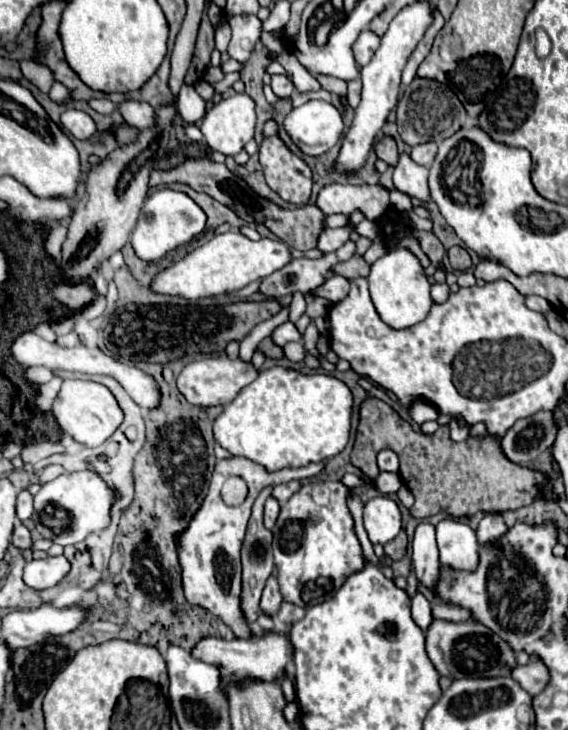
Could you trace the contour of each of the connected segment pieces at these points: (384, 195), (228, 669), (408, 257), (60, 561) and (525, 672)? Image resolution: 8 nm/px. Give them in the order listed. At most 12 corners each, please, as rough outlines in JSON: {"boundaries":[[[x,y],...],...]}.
{"boundaries":[[[330,184],[318,194],[324,214],[360,210],[376,222],[390,210],[388,190]],[[278,632],[248,640],[204,638],[194,658],[232,680],[280,680],[290,642]],[[408,248],[370,268],[372,302],[390,328],[422,322],[430,282]],[[66,556],[32,560],[24,582],[44,590],[56,586],[70,572]],[[542,662],[510,672],[532,696],[548,684],[548,668]]]}

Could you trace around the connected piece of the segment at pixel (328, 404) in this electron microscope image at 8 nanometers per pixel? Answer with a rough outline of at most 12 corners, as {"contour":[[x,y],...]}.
{"contour":[[262,370],[214,422],[268,472],[322,462],[350,438],[350,388]]}

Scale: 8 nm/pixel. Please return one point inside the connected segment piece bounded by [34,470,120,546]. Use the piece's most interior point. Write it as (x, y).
(88, 499)

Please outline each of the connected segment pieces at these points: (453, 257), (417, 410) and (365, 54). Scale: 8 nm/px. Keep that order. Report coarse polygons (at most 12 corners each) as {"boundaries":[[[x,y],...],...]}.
{"boundaries":[[[458,246],[448,252],[452,268],[464,272],[472,266],[468,252]],[[412,400],[408,414],[418,424],[436,420],[438,410],[422,400]],[[364,30],[354,44],[360,66],[374,56],[380,38]]]}

